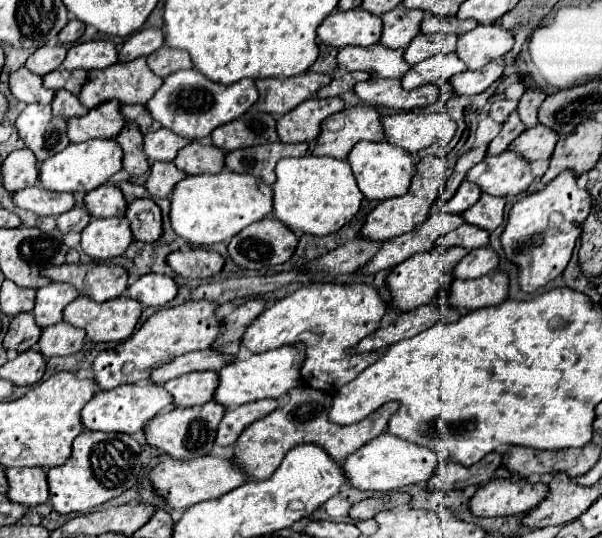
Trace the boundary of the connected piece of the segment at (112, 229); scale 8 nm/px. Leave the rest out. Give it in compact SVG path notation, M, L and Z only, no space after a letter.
M124 217L92 219L82 231L82 251L92 261L108 261L122 255L130 241L132 233Z

